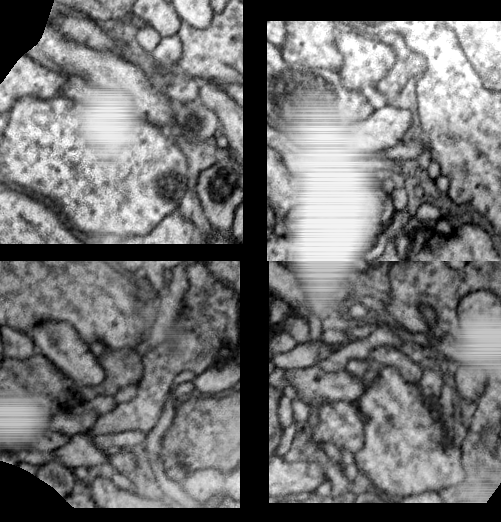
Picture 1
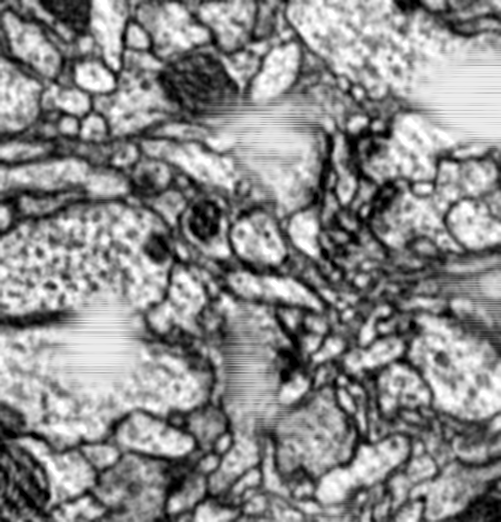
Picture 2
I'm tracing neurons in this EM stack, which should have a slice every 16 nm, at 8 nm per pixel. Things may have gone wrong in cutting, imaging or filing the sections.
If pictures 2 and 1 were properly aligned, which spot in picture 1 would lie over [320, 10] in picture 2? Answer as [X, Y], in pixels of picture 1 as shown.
[449, 96]

